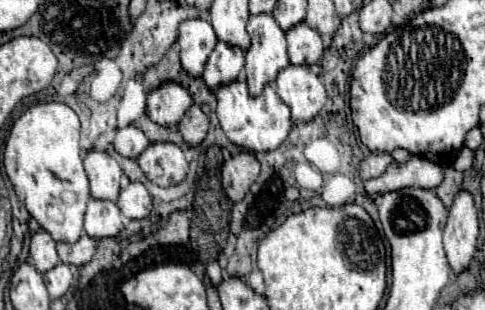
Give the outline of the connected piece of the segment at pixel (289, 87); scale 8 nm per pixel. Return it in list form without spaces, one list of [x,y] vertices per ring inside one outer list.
[[[288,65],[276,77],[278,97],[292,109],[292,121],[310,121],[326,103],[326,89],[308,65]]]

